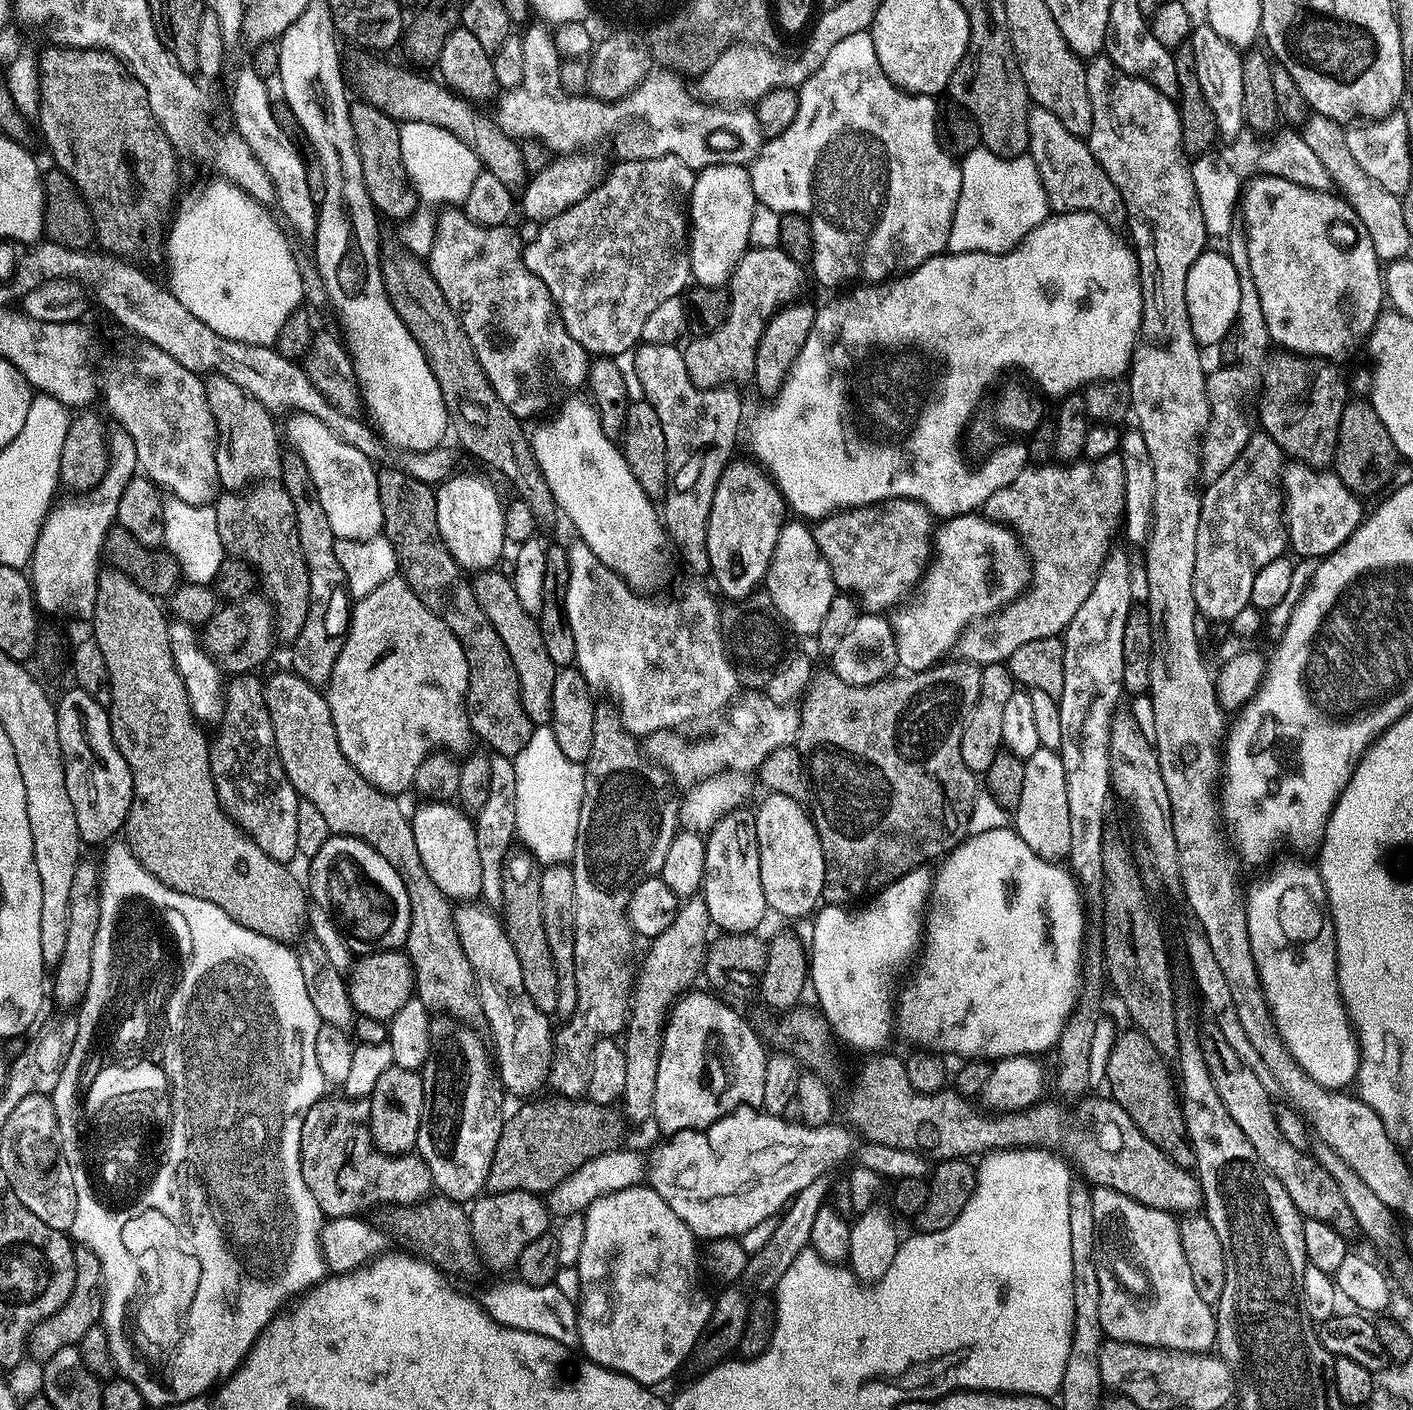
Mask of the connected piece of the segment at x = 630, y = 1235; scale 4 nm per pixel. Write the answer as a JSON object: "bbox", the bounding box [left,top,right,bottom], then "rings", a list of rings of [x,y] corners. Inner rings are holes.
{"bbox":[574,1186,713,1386],"rings":[[[637,1186],[635,1188],[623,1188],[617,1192],[611,1192],[605,1196],[599,1196],[590,1207],[584,1212],[586,1222],[586,1235],[582,1242],[582,1254],[578,1262],[574,1265],[574,1272],[580,1275],[580,1298],[578,1297],[577,1334],[579,1336],[579,1347],[584,1347],[583,1355],[596,1364],[609,1368],[612,1372],[621,1372],[623,1376],[628,1376],[632,1380],[637,1380],[639,1384],[645,1386],[660,1386],[663,1380],[668,1380],[686,1361],[691,1357],[694,1346],[698,1338],[704,1333],[704,1327],[708,1325],[708,1320],[712,1317],[713,1297],[704,1293],[704,1288],[700,1285],[702,1277],[702,1264],[698,1259],[698,1248],[696,1252],[697,1237],[692,1235],[691,1230],[674,1214],[670,1206],[651,1186]]]}

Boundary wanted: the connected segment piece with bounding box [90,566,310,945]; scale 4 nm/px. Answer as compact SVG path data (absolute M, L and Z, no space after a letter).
M108 566L101 571L99 578L96 580L96 601L94 602L94 614L90 618L90 625L92 624L93 633L91 632L91 635L96 641L98 650L102 650L102 658L106 658L106 670L108 671L108 681L110 682L110 698L112 699L106 707L112 733L114 734L114 742L118 746L122 758L126 758L126 762L130 766L130 774L132 775L132 805L130 806L128 820L122 829L123 835L125 837L128 835L126 843L129 850L136 855L142 867L150 874L154 874L154 878L158 878L158 882L164 883L170 890L178 890L182 894L190 894L194 898L202 898L207 904L213 904L222 910L226 910L226 914L230 914L230 918L234 918L242 926L246 926L250 930L254 930L271 940L278 940L281 944L291 945L293 943L292 940L297 939L296 941L299 941L305 935L308 923L308 909L310 907L309 893L301 881L300 884L296 881L295 874L290 870L291 867L288 864L278 863L274 858L270 858L270 854L263 852L224 813L224 808L218 802L218 794L216 793L216 787L212 781L212 771L210 770L210 754L208 753L210 740L207 735L204 737L204 732L200 729L203 727L198 723L196 715L192 712L192 707L186 694L186 686L174 666L174 654L170 650L170 634L168 633L169 623L169 617L166 615L165 609L157 597L151 596L146 590L142 590L141 586L138 586L130 577L119 572L118 569Z

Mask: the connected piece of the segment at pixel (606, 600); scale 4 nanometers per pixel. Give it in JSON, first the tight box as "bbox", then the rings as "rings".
{"bbox":[564,538,738,738],"rings":[[[572,538],[572,541],[568,542],[566,544],[567,550],[568,550],[568,561],[570,562],[570,582],[566,586],[566,594],[564,595],[564,613],[568,615],[568,625],[570,626],[570,634],[574,634],[574,650],[576,651],[576,663],[575,667],[580,669],[581,674],[587,678],[589,685],[597,686],[596,684],[605,684],[606,687],[609,688],[610,691],[613,692],[614,695],[616,695],[615,701],[618,703],[618,711],[620,714],[620,719],[624,723],[624,728],[627,729],[628,732],[632,733],[633,736],[637,738],[646,738],[648,735],[650,735],[651,732],[657,732],[658,730],[662,730],[663,728],[667,728],[669,730],[676,730],[679,728],[676,728],[679,726],[679,724],[688,724],[691,722],[691,720],[696,720],[699,718],[699,716],[708,716],[711,717],[713,714],[711,712],[716,712],[725,707],[737,695],[738,692],[738,681],[736,678],[736,670],[735,667],[728,655],[727,652],[724,651],[724,639],[722,638],[722,634],[720,633],[720,610],[721,605],[719,603],[716,604],[716,600],[714,597],[711,596],[708,592],[703,592],[702,589],[696,588],[693,590],[693,592],[688,592],[685,594],[684,598],[681,600],[680,604],[655,604],[654,601],[652,601],[652,598],[645,598],[643,595],[637,594],[633,589],[629,588],[628,584],[626,583],[623,578],[618,575],[617,572],[614,570],[610,570],[607,568],[604,563],[601,562],[601,560],[596,557],[594,554],[594,550],[590,550],[590,546],[586,546],[586,542],[579,538]]]}

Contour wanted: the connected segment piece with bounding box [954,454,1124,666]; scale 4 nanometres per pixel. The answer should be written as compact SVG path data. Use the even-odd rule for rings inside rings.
M1117 454L1095 462L1072 462L1067 466L1057 466L1052 462L1039 466L1029 466L1022 470L1022 474L1018 474L1018 478L1014 478L1014 482L1010 482L1010 486L1002 486L1002 490L994 490L994 494L990 494L990 498L984 503L982 512L988 519L993 520L995 524L1001 524L1004 528L1011 529L1015 533L1021 548L1030 561L1030 583L1026 591L1017 596L1012 603L1005 604L999 612L987 618L973 620L955 640L954 648L958 653L959 659L969 660L971 664L979 664L981 666L1007 662L1014 654L1014 650L1018 650L1018 646L1026 646L1026 642L1034 642L1034 638L1060 636L1064 629L1068 627L1068 623L1074 618L1074 614L1078 614L1078 606L1082 606L1082 602L1086 602L1086 598L1090 598L1090 590L1094 590L1096 576L1102 570L1109 553L1113 551L1112 539L1115 538L1116 532L1118 536L1122 528L1124 519L1124 467L1122 466L1122 458Z

